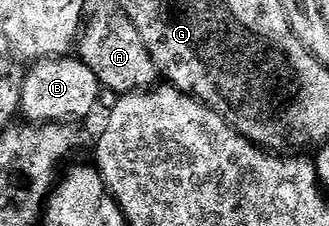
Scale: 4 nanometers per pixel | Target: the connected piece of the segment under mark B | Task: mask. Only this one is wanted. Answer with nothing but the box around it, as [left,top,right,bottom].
[19,58,102,124]

